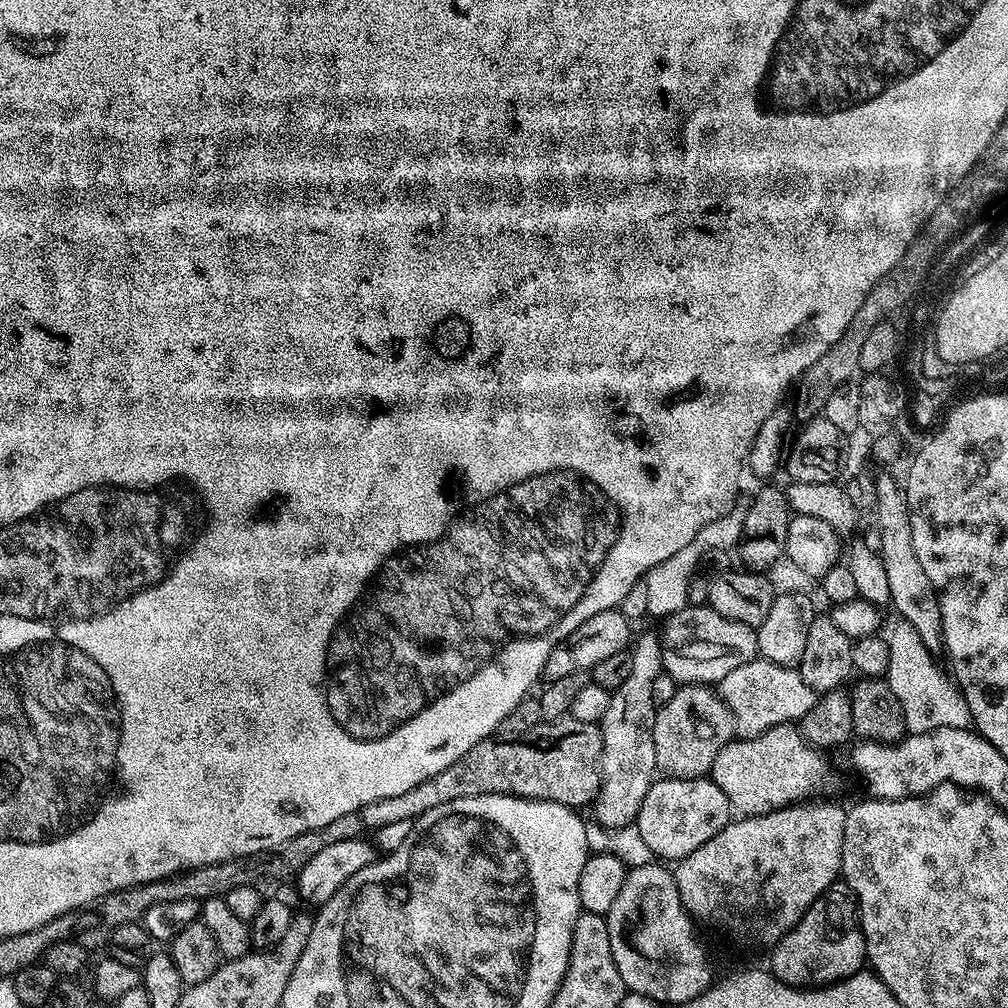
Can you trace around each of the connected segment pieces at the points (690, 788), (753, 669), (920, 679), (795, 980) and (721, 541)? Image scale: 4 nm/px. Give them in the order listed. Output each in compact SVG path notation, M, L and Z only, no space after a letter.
M660 778L653 781L644 797L636 819L636 825L644 843L656 858L678 862L709 841L727 825L732 818L732 807L710 778L698 780Z
M757 658L730 670L718 685L720 701L730 710L740 738L757 736L779 724L803 721L818 699L817 692L806 686L796 668L783 668L774 662Z
M897 619L886 639L890 646L890 666L886 681L904 711L905 726L911 734L939 728L967 728L972 724L970 706L960 693L955 679L936 665L937 657L924 645L918 630L906 620Z
M847 891L823 892L802 918L771 949L770 971L783 984L801 990L827 988L861 971L866 964L864 935L855 899Z
M738 502L730 510L730 514L722 514L722 518L714 518L706 526L702 526L702 530L694 534L693 540L682 546L682 550L677 550L670 558L666 558L666 562L658 562L658 566L654 566L642 577L644 604L648 607L650 615L667 618L678 610L689 607L688 591L697 575L696 567L699 566L700 559L710 555L711 552L724 552L732 547L735 549L741 543L747 509L747 503Z

